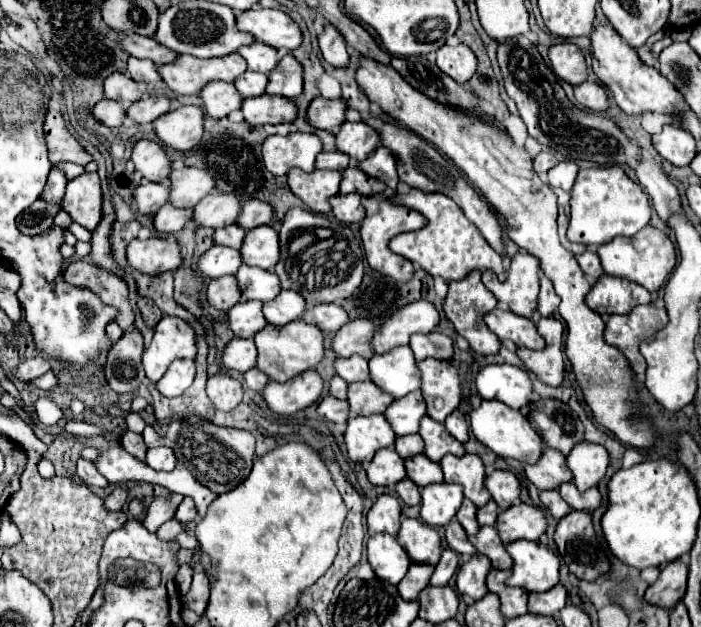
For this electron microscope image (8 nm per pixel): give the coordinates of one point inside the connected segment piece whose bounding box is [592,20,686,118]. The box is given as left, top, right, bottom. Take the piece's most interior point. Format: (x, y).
(637, 88)

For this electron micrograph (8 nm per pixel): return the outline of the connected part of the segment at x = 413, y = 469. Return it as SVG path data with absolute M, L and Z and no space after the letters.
M418 454L406 460L406 472L408 478L414 480L420 488L434 484L434 482L444 482L444 474L440 464L432 462L426 454Z

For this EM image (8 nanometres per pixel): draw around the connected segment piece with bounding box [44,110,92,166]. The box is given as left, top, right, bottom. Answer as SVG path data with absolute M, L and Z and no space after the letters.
M50 110L44 122L44 134L48 142L48 152L50 152L50 162L60 164L60 162L74 162L86 166L92 156L80 146L80 142L68 132L64 118L60 112Z

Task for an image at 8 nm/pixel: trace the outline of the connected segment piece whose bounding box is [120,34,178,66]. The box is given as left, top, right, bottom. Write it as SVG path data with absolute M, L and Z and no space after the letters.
M128 34L126 40L120 42L120 46L124 46L124 50L130 56L136 58L148 58L152 60L156 66L168 64L168 62L176 62L178 54L168 50L166 46L160 46L160 42L156 42L154 38L148 36L138 36L138 34Z

